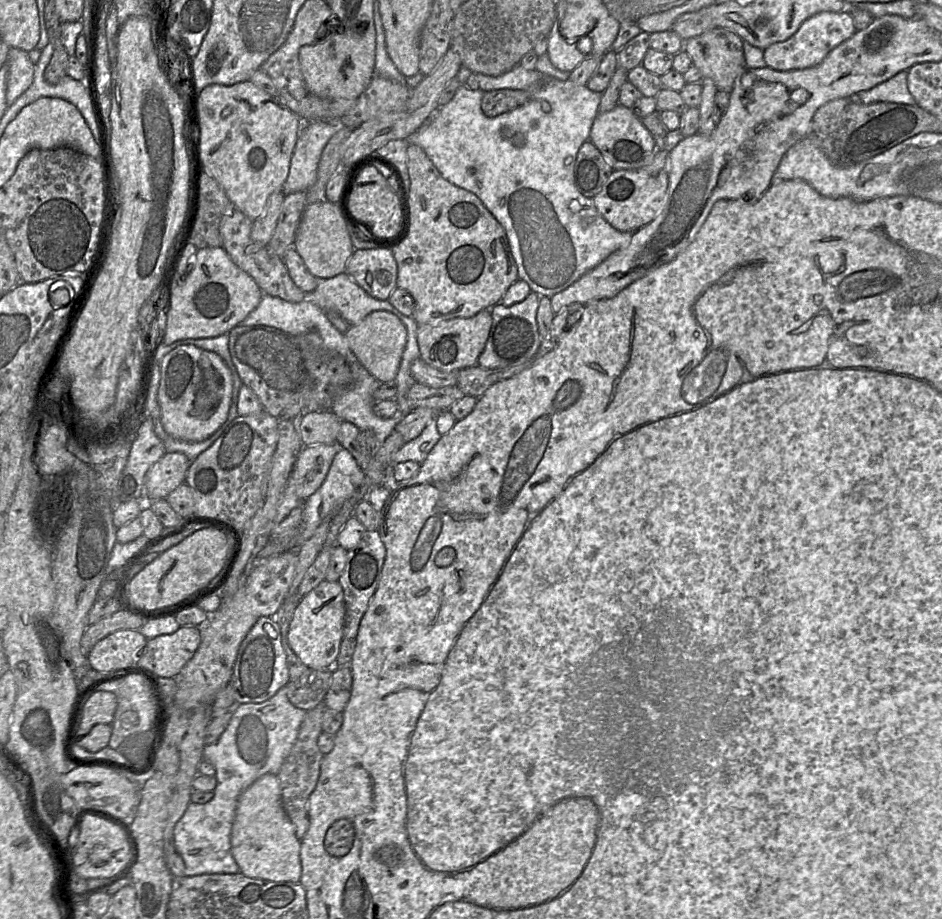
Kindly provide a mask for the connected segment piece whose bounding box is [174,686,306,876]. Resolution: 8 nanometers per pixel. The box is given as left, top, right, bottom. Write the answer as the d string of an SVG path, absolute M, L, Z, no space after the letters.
M286 686L280 688L264 702L235 704L235 710L225 731L216 742L205 745L203 749L203 760L213 764L216 770L217 785L214 796L204 804L190 802L174 827L175 849L184 861L185 876L240 872L240 868L231 854L231 830L238 799L241 793L262 775L267 773L278 774L282 763L296 741L305 715L305 710L295 707L289 701Z

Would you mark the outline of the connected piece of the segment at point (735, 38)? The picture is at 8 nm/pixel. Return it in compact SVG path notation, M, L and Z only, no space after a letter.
M715 27L699 36L685 41L685 51L690 55L693 65L703 75L703 79L712 80L718 91L731 93L736 77L745 69L743 40L734 32Z

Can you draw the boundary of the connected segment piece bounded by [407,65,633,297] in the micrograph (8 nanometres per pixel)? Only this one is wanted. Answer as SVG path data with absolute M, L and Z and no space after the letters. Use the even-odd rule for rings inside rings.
M516 65L510 71L497 77L477 73L476 78L479 83L478 90L472 90L466 84L461 84L451 101L443 106L440 106L430 120L424 123L407 140L409 140L409 144L416 144L424 150L444 179L457 187L473 192L482 201L484 206L505 229L511 252L517 265L518 279L526 281L530 289L537 293L540 297L552 297L572 285L580 277L595 268L612 253L625 248L632 238L632 232L619 231L611 226L599 213L593 199L582 195L575 186L574 165L577 153L582 144L590 140L591 128L596 116L599 114L599 106L603 93L594 92L590 90L587 85L580 86L569 79L565 81L559 80L548 74L541 73L536 69L527 70L521 65ZM498 89L533 91L533 98L522 106L519 106L509 112L500 114L496 117L487 117L481 108L483 91ZM540 101L548 101L550 103L551 111L549 113L545 113L541 109Z

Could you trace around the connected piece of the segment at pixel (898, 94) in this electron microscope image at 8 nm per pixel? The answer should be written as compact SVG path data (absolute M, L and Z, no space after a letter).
M908 70L900 71L875 87L858 92L857 96L860 97L861 102L864 104L891 102L915 105L915 99L908 89L907 78Z

